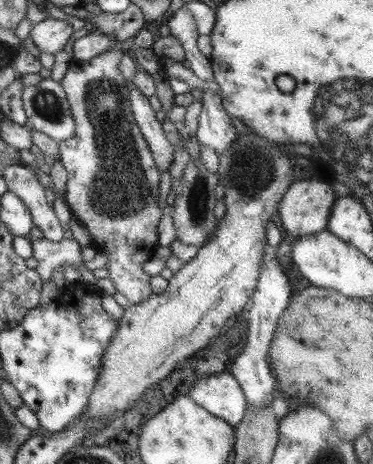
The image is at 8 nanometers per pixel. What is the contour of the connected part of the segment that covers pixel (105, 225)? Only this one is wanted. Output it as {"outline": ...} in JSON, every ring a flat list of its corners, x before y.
{"outline":[[118,44,96,57,91,57,87,62,70,61,59,83,71,109,75,126,72,137,59,144,57,153,67,173,65,204,69,213,88,231,91,247,98,253,106,253,108,279,112,281,116,292,134,305,153,294,150,290,150,276,144,273,142,264,160,253,156,226,162,209,157,206,160,171,156,169,148,144,133,120,126,78,118,69,125,52,125,46]]}

